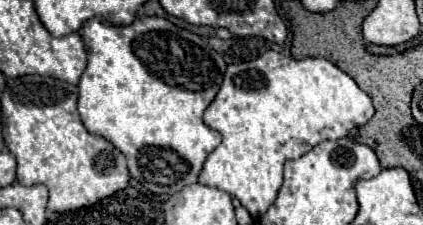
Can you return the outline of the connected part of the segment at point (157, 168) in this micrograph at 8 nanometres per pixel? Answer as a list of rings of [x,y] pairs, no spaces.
[[[137,16],[129,26],[115,26],[91,18],[81,26],[87,50],[87,68],[77,84],[79,114],[85,128],[107,138],[127,158],[127,168],[153,194],[175,194],[195,184],[207,156],[221,144],[221,134],[205,126],[203,112],[213,102],[225,74],[225,60],[207,42],[159,16]]]

